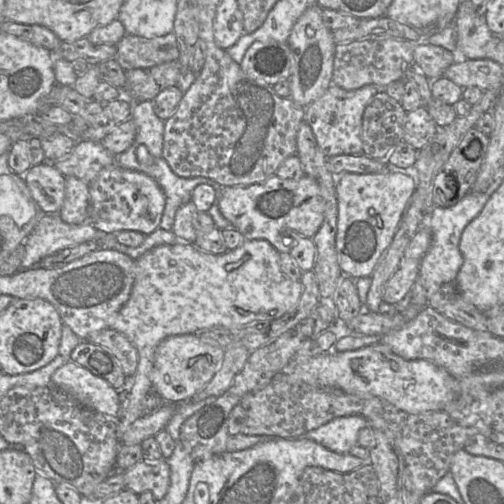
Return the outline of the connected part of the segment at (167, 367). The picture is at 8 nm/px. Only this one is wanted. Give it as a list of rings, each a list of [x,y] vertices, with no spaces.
[[[195,334],[169,336],[155,350],[150,374],[152,388],[164,402],[183,403],[191,400],[211,380],[223,358],[223,348],[203,342]]]

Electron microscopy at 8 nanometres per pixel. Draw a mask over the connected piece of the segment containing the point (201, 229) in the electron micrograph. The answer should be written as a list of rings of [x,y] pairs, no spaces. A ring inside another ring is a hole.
[[[192,201],[182,205],[175,214],[172,231],[183,241],[193,244],[196,238],[216,227],[207,212],[199,211]]]

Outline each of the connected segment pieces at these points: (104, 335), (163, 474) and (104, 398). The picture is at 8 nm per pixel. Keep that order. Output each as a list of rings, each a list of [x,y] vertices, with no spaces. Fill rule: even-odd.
[[[106,328],[92,332],[87,340],[90,343],[109,349],[119,360],[124,374],[131,379],[138,365],[138,351],[121,332]]]
[[[165,458],[157,461],[143,459],[122,472],[126,489],[138,495],[144,491],[150,491],[156,500],[160,500],[168,491],[170,468]]]
[[[67,360],[54,371],[51,384],[88,408],[110,417],[116,417],[118,413],[121,402],[119,391],[105,379],[71,360]]]

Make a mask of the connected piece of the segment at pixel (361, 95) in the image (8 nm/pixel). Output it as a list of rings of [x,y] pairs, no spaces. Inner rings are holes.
[[[332,84],[327,91],[305,108],[306,122],[326,157],[336,155],[360,155],[362,151],[362,118],[370,99],[384,88],[366,85],[355,90],[345,90]]]

